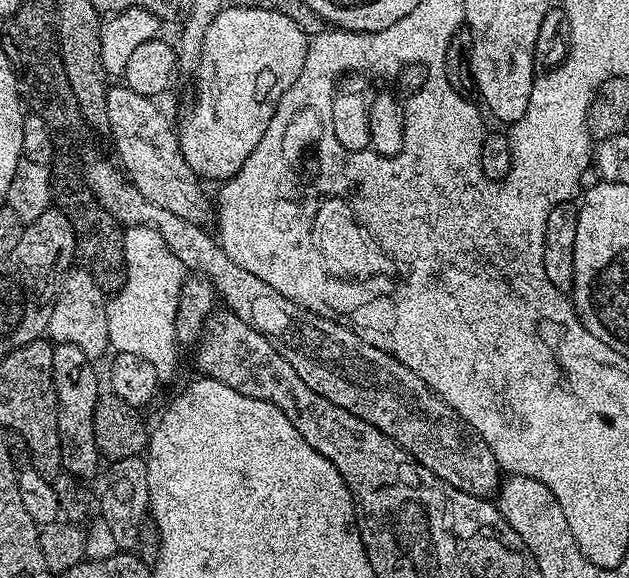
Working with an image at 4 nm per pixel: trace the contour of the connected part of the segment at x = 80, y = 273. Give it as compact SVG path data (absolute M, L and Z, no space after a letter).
M73 267L59 281L56 299L52 301L52 313L48 323L47 335L56 344L73 344L86 354L88 359L96 362L99 356L109 351L108 327L106 314L108 305L102 289L96 285L96 280L84 268Z

